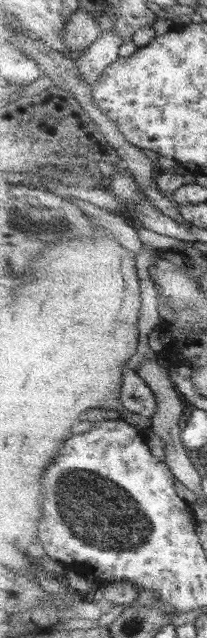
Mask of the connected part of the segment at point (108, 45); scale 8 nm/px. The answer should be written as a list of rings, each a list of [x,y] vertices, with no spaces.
[[[114,30],[103,31],[102,36],[83,51],[76,60],[78,73],[82,80],[90,86],[94,85],[106,68],[121,57],[120,49],[124,43],[126,40],[114,34]]]

